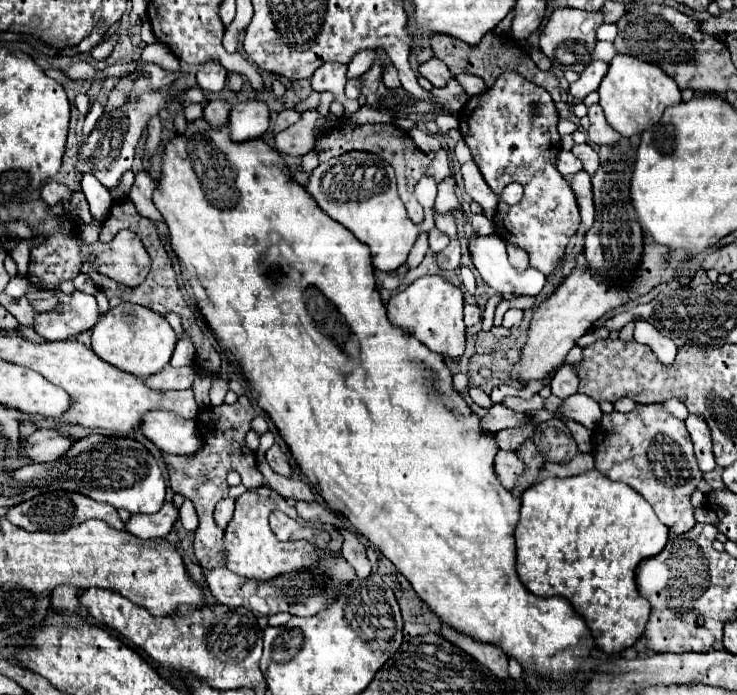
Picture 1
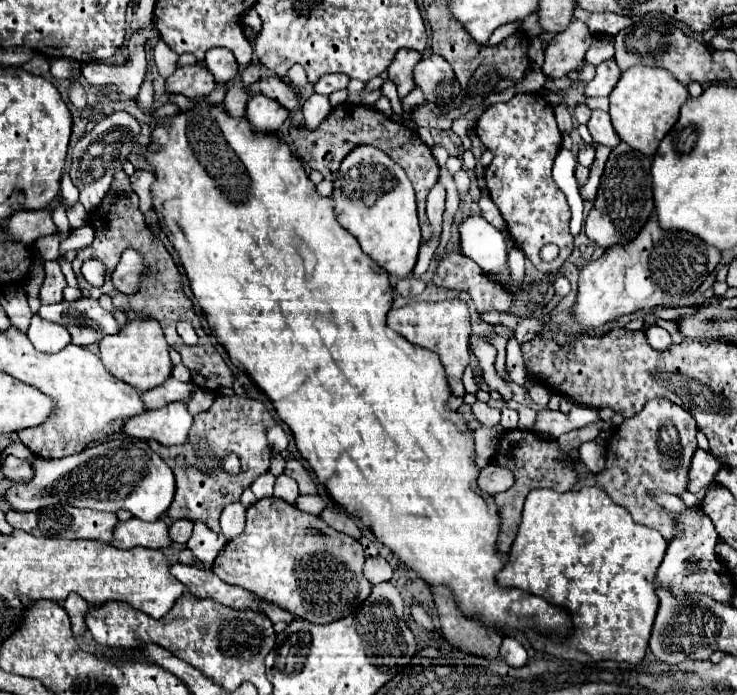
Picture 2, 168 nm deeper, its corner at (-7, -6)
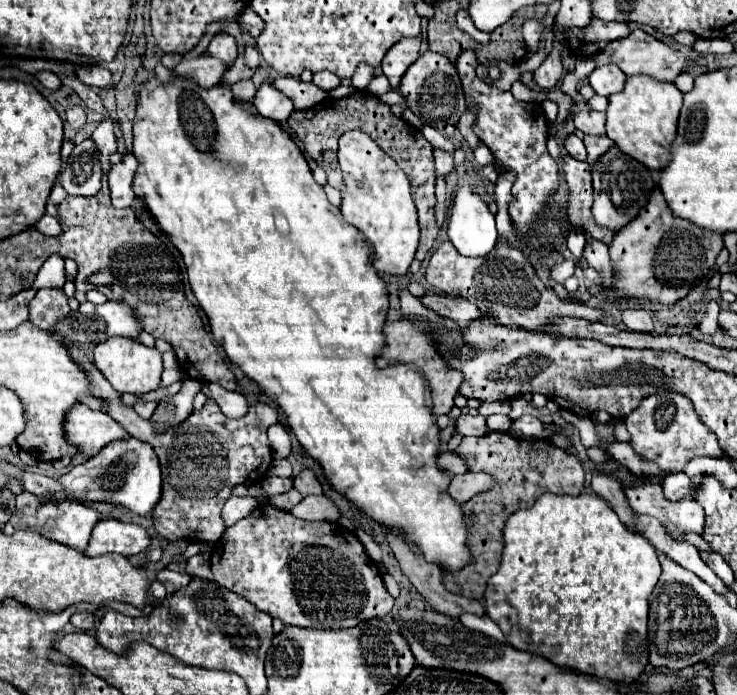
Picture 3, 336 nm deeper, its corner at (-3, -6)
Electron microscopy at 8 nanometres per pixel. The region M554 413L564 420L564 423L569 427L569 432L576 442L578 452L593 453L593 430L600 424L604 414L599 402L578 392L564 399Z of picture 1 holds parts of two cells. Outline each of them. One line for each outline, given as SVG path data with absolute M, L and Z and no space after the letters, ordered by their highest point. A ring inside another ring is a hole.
M580 392L564 399L554 413L562 420L566 418L575 421L575 423L580 423L580 425L584 425L592 431L600 424L604 414L599 402Z
M564 418L564 423L569 427L569 432L576 442L578 452L580 453L593 453L594 452L594 441L592 441L593 431L589 428L575 423L575 421L567 420Z

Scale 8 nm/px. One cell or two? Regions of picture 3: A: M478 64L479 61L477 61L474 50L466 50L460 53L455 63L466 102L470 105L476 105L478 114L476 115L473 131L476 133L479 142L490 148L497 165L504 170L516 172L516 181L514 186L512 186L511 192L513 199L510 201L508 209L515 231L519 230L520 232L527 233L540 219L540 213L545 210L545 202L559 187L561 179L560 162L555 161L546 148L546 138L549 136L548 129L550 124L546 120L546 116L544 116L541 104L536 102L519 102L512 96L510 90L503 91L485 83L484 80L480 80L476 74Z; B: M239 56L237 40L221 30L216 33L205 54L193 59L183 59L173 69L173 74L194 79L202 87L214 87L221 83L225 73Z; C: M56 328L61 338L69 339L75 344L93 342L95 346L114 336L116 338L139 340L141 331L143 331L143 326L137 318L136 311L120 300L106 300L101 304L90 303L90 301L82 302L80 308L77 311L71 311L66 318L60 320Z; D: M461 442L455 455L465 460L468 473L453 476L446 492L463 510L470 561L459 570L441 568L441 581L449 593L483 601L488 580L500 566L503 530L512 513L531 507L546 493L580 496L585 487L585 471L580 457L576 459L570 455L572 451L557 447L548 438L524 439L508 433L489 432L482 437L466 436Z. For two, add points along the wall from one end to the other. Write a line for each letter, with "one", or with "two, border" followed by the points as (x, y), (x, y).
A: one
B: two, border (206, 53), (218, 58), (230, 64)
C: one
D: two, border (468, 472), (484, 472), (493, 480), (493, 484), (461, 506)

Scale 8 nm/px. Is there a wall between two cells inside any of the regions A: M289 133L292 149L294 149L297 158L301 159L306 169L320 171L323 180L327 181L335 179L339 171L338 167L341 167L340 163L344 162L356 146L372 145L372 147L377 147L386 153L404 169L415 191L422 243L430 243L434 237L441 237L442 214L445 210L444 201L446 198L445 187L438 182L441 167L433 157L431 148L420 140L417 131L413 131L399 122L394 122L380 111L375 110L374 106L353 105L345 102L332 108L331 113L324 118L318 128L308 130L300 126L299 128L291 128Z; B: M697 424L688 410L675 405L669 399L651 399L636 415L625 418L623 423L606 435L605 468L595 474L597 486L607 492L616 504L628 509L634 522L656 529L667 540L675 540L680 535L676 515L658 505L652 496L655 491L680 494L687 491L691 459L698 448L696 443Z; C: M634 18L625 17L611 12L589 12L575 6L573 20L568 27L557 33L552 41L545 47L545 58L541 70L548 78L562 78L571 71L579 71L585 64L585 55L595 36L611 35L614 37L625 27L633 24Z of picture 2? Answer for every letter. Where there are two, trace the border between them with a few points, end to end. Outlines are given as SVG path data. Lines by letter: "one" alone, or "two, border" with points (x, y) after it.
A: two, border (437, 181), (426, 195), (425, 211), (430, 232), (427, 237), (423, 238)
B: one
C: two, border (573, 18), (582, 20), (595, 35)

